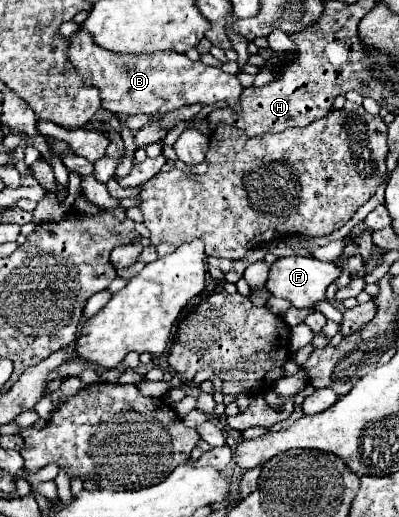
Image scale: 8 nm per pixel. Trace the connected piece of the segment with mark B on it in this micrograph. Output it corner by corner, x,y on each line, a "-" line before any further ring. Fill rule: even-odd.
82,27
70,35
70,61
74,61
78,75
92,79
90,83
100,91
102,107
110,113
160,117
184,105
214,105
220,101
228,101
228,107
236,107
242,93
236,75
228,75
200,61
190,61
186,55
172,51
160,51
158,55
118,55
114,51
102,51

